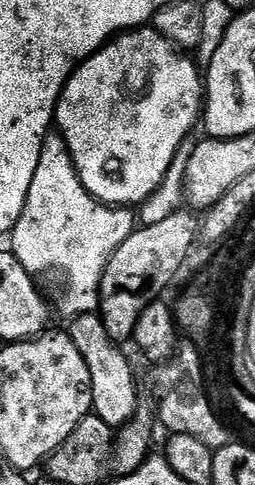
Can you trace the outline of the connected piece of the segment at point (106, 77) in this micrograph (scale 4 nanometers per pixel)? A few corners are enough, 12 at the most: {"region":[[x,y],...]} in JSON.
{"region":[[146,25],[74,71],[55,127],[89,193],[136,208],[203,115]]}

